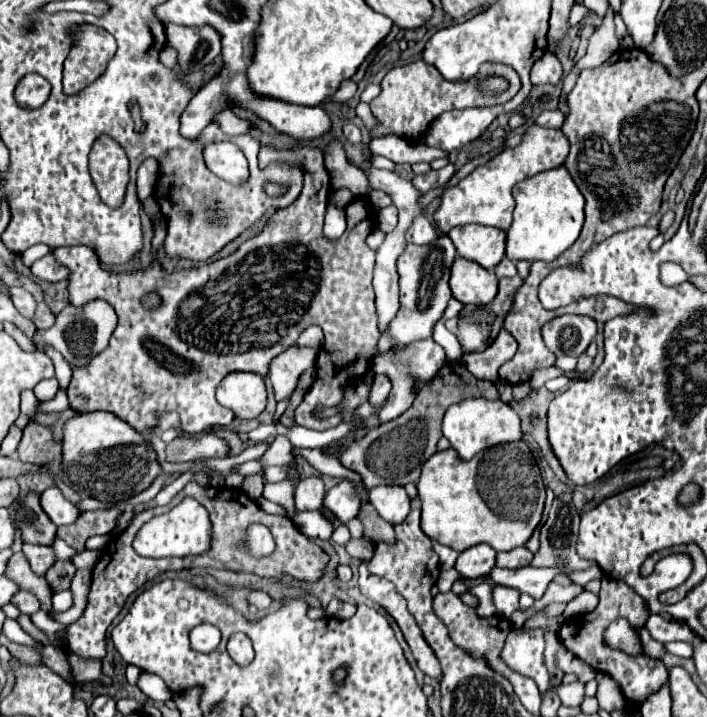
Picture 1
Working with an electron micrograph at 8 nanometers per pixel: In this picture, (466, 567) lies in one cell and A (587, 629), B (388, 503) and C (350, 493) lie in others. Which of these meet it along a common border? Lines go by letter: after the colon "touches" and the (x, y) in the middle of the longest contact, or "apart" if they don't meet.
A: apart
B: apart
C: apart

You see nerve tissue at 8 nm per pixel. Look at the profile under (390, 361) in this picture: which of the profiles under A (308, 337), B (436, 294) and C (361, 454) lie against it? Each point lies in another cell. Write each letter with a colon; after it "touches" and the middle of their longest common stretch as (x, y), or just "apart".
A: apart
B: touches (416, 340)
C: touches (413, 400)

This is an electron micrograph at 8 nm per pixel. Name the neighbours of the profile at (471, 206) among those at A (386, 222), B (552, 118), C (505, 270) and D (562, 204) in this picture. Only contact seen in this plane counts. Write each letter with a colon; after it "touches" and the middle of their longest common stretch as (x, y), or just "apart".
A: apart
B: touches (547, 126)
C: apart
D: touches (523, 180)

